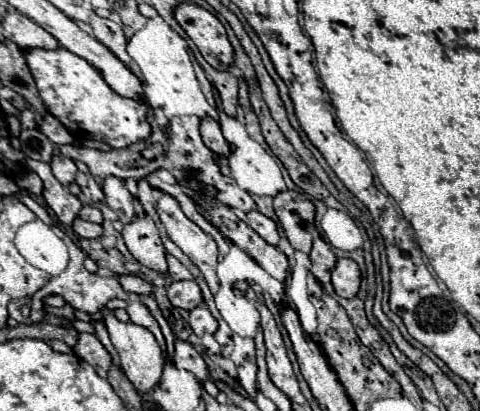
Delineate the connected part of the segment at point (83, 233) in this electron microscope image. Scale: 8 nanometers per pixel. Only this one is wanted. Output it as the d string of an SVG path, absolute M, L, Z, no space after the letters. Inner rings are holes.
M77 218L73 222L73 230L77 236L81 238L99 238L103 234L103 226L101 224L93 224L93 222L85 222L81 218Z

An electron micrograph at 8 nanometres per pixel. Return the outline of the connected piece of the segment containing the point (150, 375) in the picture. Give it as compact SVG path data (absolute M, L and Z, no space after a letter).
M107 308L103 310L103 322L109 330L109 336L111 336L111 342L121 358L121 368L125 372L125 376L133 382L133 386L139 390L139 392L149 392L151 388L155 388L155 384L159 382L161 378L161 372L163 372L163 366L165 366L165 360L163 360L163 352L155 340L155 336L143 328L143 326L137 326L133 322L119 322L113 312L109 312Z

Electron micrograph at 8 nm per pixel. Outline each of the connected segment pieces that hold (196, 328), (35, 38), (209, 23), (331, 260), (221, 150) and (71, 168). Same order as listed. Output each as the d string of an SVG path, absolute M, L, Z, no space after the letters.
M199 304L197 308L193 308L189 313L189 326L193 328L193 332L197 336L203 336L205 332L213 334L217 330L217 320L209 312L207 304Z
M11 10L3 18L3 28L5 28L5 36L11 42L19 44L23 50L29 50L29 48L53 50L59 44L47 30L43 30L31 18L27 18L27 16L23 16L21 12L15 12L15 10Z
M181 2L175 10L175 20L199 48L201 56L217 70L227 70L233 62L233 48L227 40L225 26L205 8Z
M323 238L313 240L313 248L309 252L309 258L311 258L311 274L315 276L315 280L319 280L321 284L329 282L331 272L337 262L337 256L333 254L333 250L329 248L329 244Z
M203 118L203 122L201 122L201 136L203 136L203 142L205 142L205 146L213 152L213 154L217 154L217 156L221 156L221 158L227 158L229 156L229 144L225 142L225 138L223 138L223 134L221 134L221 128L219 128L219 124L213 120L213 118Z
M57 154L57 156L53 156L53 160L51 160L51 168L53 168L55 178L57 178L65 188L75 182L77 166L75 166L75 162L73 162L71 158L65 158L65 156Z

